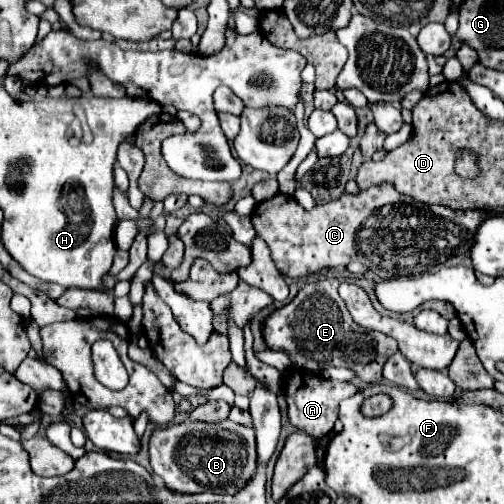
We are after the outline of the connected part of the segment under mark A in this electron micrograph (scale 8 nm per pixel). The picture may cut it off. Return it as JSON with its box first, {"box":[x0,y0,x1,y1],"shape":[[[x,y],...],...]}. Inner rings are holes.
{"box":[285,371,359,437],"shape":[[[293,371],[285,385],[285,399],[287,399],[287,411],[289,411],[289,423],[297,427],[299,431],[305,431],[313,437],[325,437],[329,431],[333,431],[333,425],[337,421],[339,403],[345,397],[355,395],[359,389],[353,383],[341,383],[333,379],[325,379],[317,373],[305,373],[305,371]]]}

